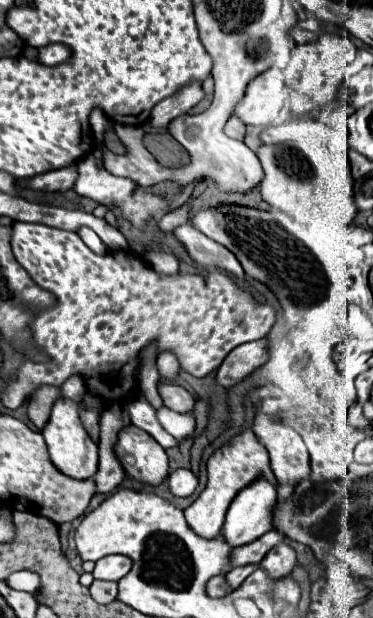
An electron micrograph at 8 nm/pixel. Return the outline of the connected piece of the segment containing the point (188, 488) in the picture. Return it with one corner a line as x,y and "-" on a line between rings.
178,468
168,476
168,486
176,496
190,496
198,486
198,478
190,468

